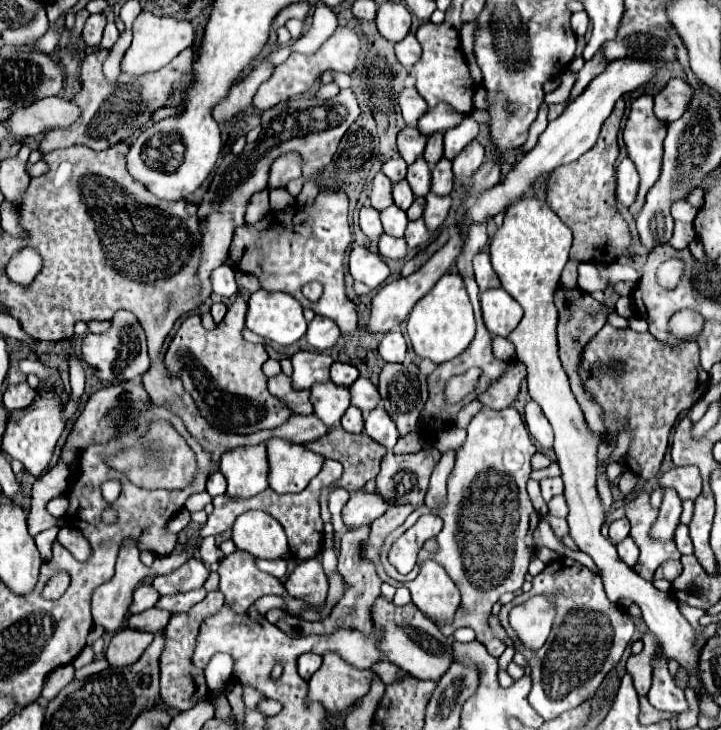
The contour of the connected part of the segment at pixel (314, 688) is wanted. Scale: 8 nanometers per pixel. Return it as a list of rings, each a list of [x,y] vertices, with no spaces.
[[[324,653],[322,667],[308,681],[308,697],[320,701],[330,713],[340,713],[370,691],[372,671],[358,669],[340,659],[338,653]]]

